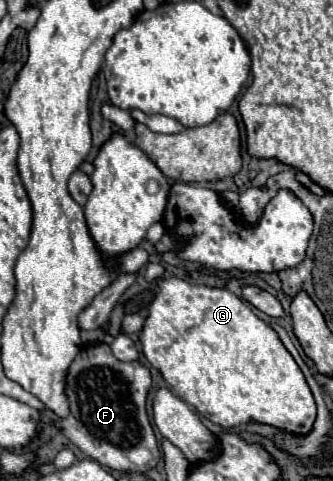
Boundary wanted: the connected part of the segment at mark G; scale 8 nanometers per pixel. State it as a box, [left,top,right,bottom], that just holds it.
[141,277,317,435]

